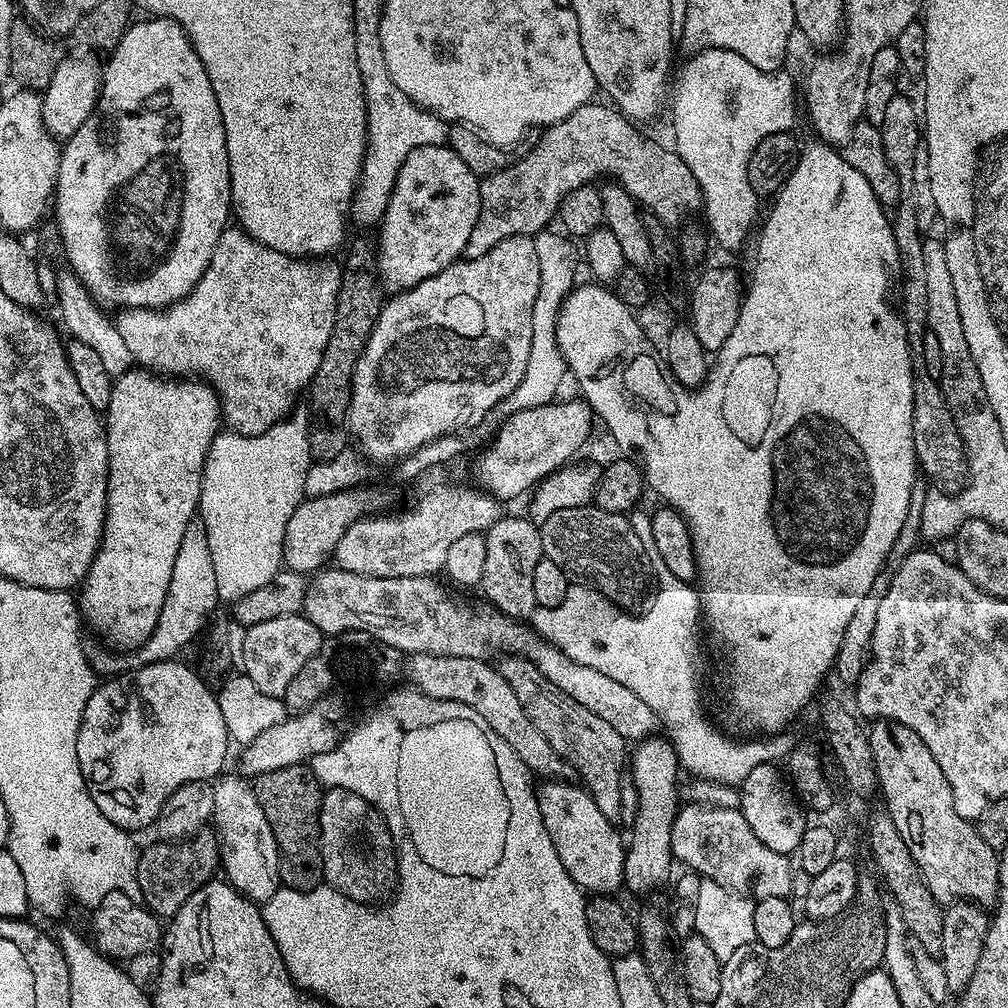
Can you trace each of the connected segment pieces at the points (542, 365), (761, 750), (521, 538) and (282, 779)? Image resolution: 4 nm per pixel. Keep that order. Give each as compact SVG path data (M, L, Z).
M552 231L537 232L534 237L538 254L538 298L534 298L532 315L532 353L530 362L526 362L526 374L522 374L522 382L518 382L516 389L498 405L499 411L504 411L504 414L553 403L558 396L556 391L566 377L564 355L558 346L556 331L564 299L571 294L577 283L578 248L572 245L575 243L567 235Z
M714 724L704 728L704 732L673 732L668 736L674 746L679 767L694 776L718 784L740 786L758 765L785 761L798 747L798 740L790 730L771 733L768 739L734 741L719 731Z
M501 515L500 519L495 520L489 526L488 531L483 533L486 542L486 563L482 569L479 587L484 588L484 596L488 599L485 601L496 611L502 612L515 620L527 621L538 606L538 600L536 600L536 567L542 564L544 551L540 541L539 527L531 519L521 516Z
M304 764L282 766L255 777L258 806L270 822L280 851L280 883L283 887L309 892L321 887L324 871L320 853L320 802L322 785Z

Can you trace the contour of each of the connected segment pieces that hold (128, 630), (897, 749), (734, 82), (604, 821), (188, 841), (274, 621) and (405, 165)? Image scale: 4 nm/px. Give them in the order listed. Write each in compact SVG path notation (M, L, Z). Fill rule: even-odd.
M133 370L125 376L115 377L112 386L110 406L106 413L106 435L108 438L108 497L106 498L106 514L104 515L104 533L100 539L100 548L96 551L90 570L84 575L82 587L78 592L78 612L83 623L88 624L100 636L105 636L116 650L135 650L143 646L154 634L154 626L158 626L158 614L162 614L162 602L166 602L166 594L170 590L170 574L174 566L174 558L178 558L178 545L182 543L182 534L186 534L186 526L197 519L200 507L200 487L204 473L204 460L208 457L208 447L212 439L218 435L222 420L220 400L216 391L206 382L177 382L172 378L161 378L144 370Z
M877 719L870 728L872 753L876 763L876 778L879 791L884 791L883 807L890 814L894 826L898 826L898 834L902 834L902 842L910 846L910 854L934 898L942 906L948 906L955 901L972 901L979 906L995 905L996 895L1000 889L998 870L1000 862L997 849L986 846L978 834L975 823L962 814L954 806L954 794L950 790L950 782L946 782L946 774L942 774L942 766L934 762L934 754L906 726Z
M706 48L700 51L697 51L695 53L696 56L693 58L692 61L689 62L688 65L685 66L684 69L680 72L680 81L676 84L676 101L672 104L672 128L674 131L676 131L676 144L674 143L674 151L677 152L677 154L680 155L682 158L682 162L686 162L686 166L690 166L690 174L694 174L694 178L698 182L698 186L700 187L700 199L702 201L702 216L705 216L706 219L708 219L708 228L707 231L710 233L712 231L712 236L714 239L717 240L718 243L721 244L724 248L740 248L744 244L744 239L748 236L748 231L752 228L752 223L756 220L756 203L758 203L758 197L756 194L756 191L750 186L750 182L748 181L748 163L750 162L750 154L754 150L754 146L758 146L758 142L762 142L762 138L766 138L770 134L774 134L775 132L786 132L789 131L793 126L792 123L796 120L796 100L798 104L798 96L796 93L796 96L794 93L792 93L792 80L790 77L787 76L787 71L781 70L779 72L767 72L766 70L760 70L756 63L754 63L751 59L747 60L747 55L745 55L744 52L735 52L734 50L726 50L725 48Z
M556 778L539 785L536 801L546 834L550 834L550 842L554 842L558 858L562 858L562 866L581 890L588 894L616 894L624 884L625 837L620 837L617 825L598 810L587 788L579 783L568 783L572 782Z
M200 830L179 842L156 842L148 849L139 853L136 861L136 883L140 888L143 903L149 912L160 918L171 918L175 916L201 886L217 875L220 863L220 845L217 837L211 831Z
M303 614L270 618L270 622L247 625L245 646L242 648L245 668L242 671L254 680L258 690L275 697L283 697L286 686L306 666L311 656L321 651L322 634Z
M447 143L418 146L402 162L384 219L378 225L380 245L374 248L374 272L379 283L388 287L389 293L399 294L457 263L479 213L480 180L470 166Z

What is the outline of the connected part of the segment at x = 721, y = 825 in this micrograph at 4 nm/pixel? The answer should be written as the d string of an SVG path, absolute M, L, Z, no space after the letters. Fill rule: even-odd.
M685 803L673 822L672 855L679 863L681 860L686 867L701 872L701 877L717 883L737 897L749 897L753 901L771 896L787 897L792 888L793 861L764 845L736 806L699 808L696 804Z

